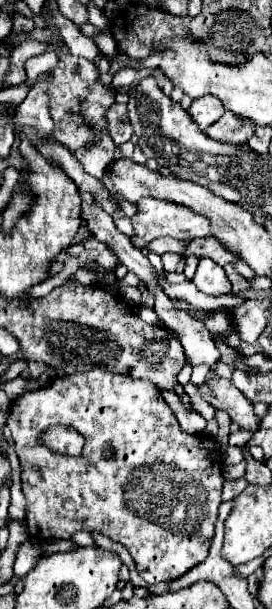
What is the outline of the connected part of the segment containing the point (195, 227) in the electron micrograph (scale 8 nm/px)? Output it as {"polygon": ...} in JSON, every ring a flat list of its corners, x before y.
{"polygon":[[155,198,139,200,137,214,131,218,135,234,131,242,135,248,145,248,155,238,175,238,175,240,191,240,205,238,209,234,207,218,197,214,189,214,183,206,175,206,171,202,159,202]]}

